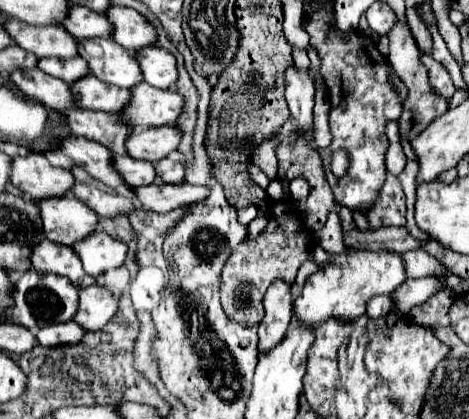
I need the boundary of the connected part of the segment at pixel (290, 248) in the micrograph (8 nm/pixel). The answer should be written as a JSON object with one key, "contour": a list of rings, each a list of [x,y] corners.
{"contour":[[[274,201],[272,215],[268,219],[266,229],[252,241],[240,243],[228,257],[222,269],[222,283],[220,283],[220,303],[230,321],[236,321],[244,327],[254,327],[264,317],[262,299],[266,289],[276,281],[282,279],[284,283],[292,285],[300,265],[308,259],[314,261],[312,247],[314,247],[314,233],[304,225],[300,209],[292,201]]]}

